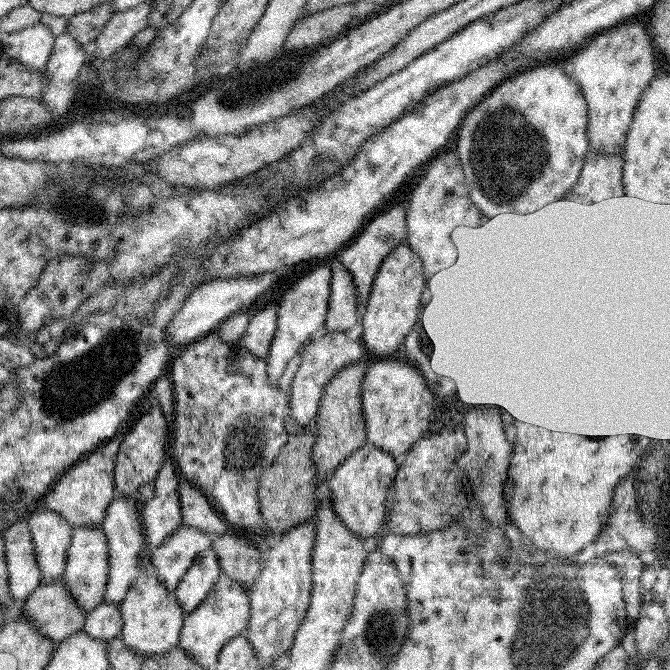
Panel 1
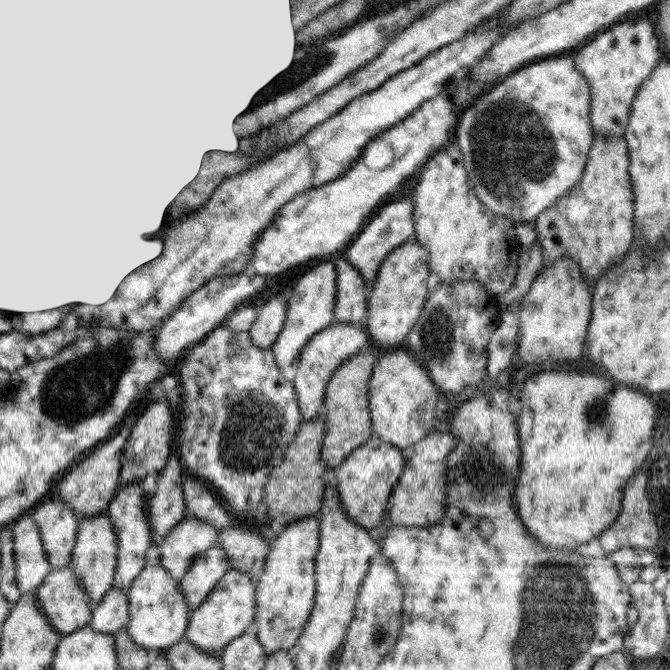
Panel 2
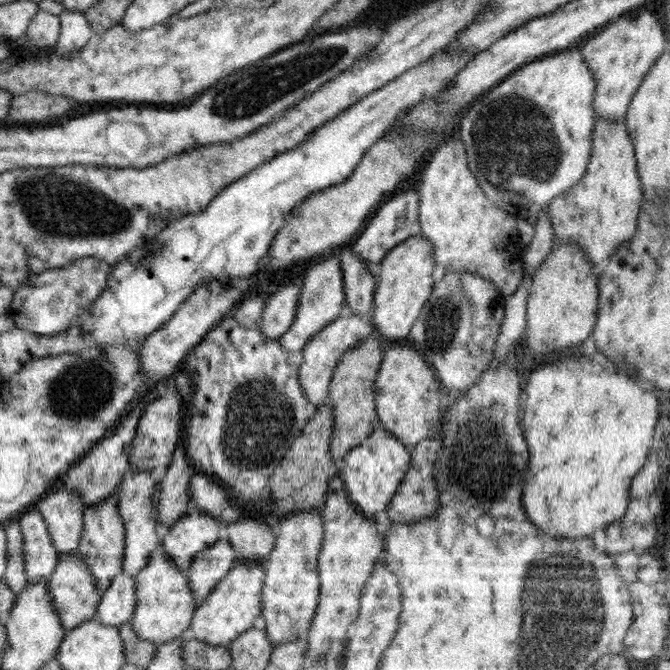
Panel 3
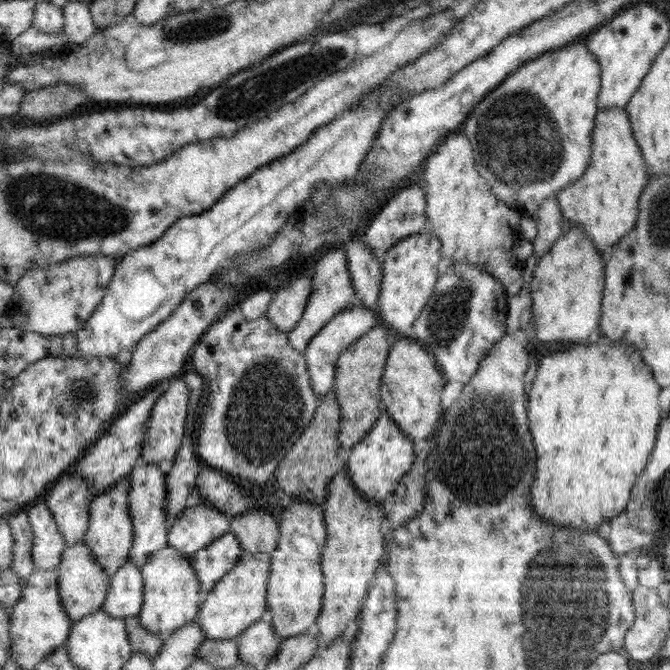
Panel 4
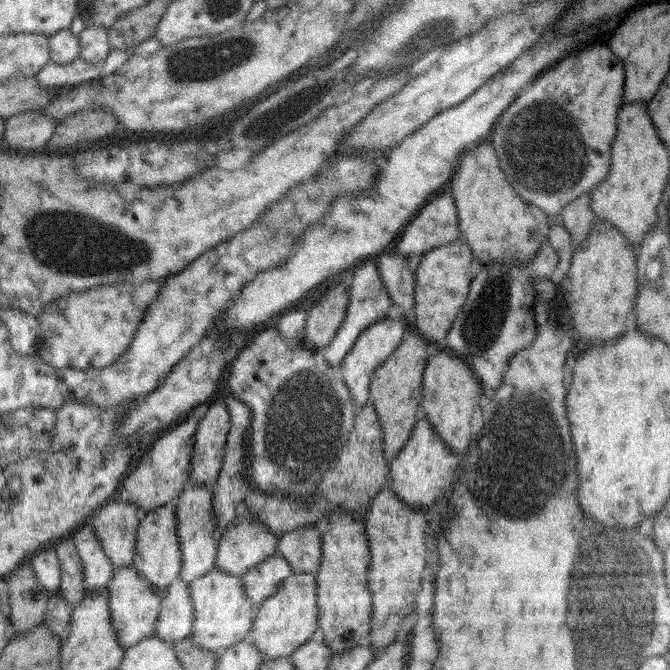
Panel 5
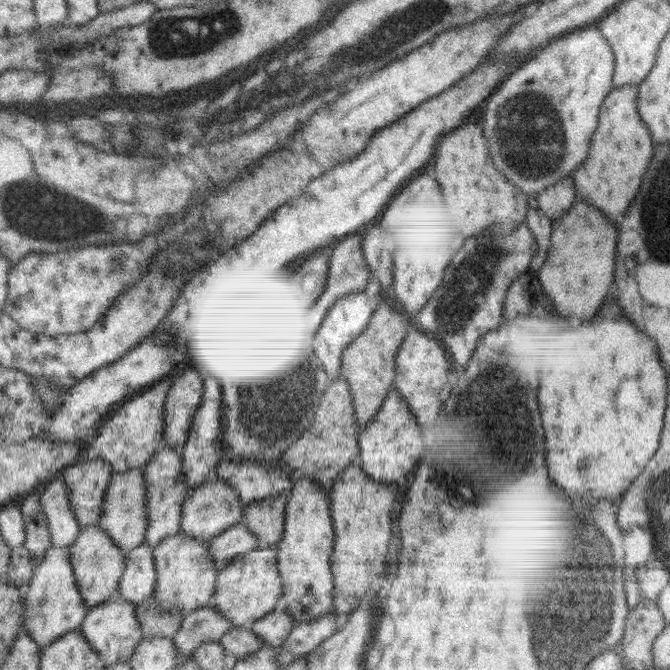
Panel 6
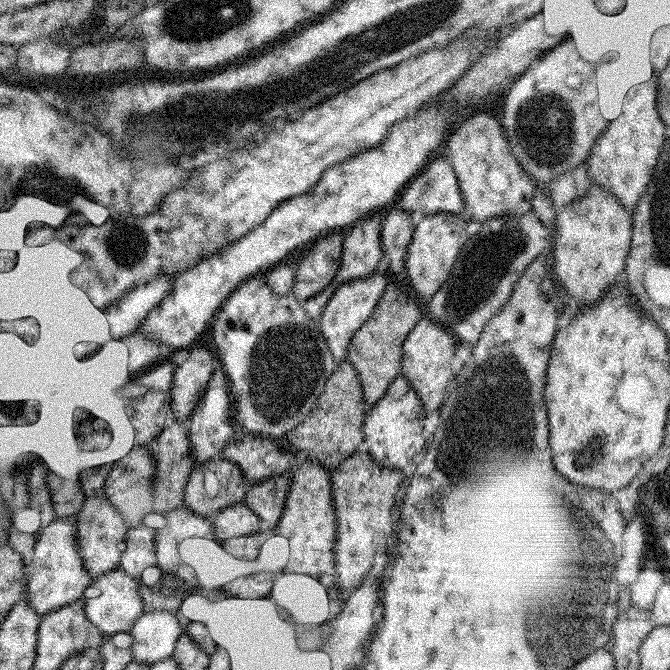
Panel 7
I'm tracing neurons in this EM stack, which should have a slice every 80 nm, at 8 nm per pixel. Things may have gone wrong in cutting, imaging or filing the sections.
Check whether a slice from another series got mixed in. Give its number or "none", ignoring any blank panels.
none

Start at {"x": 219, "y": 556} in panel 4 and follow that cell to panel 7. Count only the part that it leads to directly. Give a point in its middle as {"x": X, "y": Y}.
{"x": 234, "y": 522}

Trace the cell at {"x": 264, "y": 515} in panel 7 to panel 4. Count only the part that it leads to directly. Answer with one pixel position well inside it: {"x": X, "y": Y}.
{"x": 256, "y": 531}

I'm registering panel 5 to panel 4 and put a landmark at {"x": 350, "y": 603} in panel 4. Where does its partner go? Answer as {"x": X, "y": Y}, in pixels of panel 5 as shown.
{"x": 394, "y": 622}

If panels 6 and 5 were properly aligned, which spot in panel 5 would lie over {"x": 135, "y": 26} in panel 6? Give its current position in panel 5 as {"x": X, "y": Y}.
{"x": 150, "y": 57}

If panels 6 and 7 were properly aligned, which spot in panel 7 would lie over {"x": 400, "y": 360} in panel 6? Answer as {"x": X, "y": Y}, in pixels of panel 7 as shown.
{"x": 403, "y": 352}

